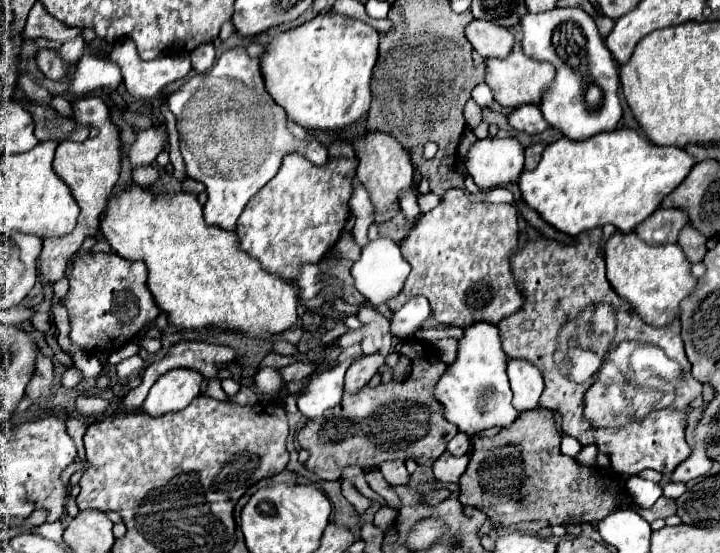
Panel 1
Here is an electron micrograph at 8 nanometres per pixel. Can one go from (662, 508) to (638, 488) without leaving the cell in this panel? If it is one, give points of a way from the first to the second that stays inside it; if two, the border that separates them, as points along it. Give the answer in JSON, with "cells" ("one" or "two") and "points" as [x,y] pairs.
{"cells":"two","points":[[635,507],[639,507],[642,509],[650,508],[663,495]]}

